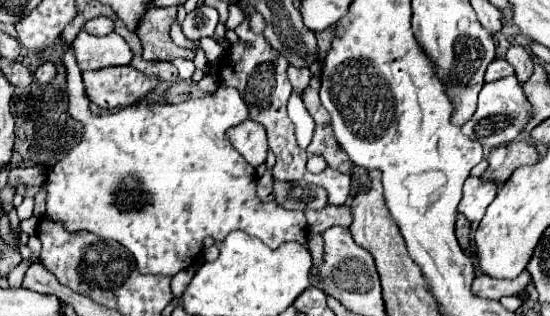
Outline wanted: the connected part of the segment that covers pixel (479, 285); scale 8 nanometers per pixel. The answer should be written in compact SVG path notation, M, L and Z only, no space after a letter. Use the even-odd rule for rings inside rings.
M527 270L521 276L517 276L515 280L497 280L497 278L491 278L487 274L481 274L473 280L473 292L481 298L499 300L501 296L513 296L517 292L523 292L531 282L533 280L531 280Z

